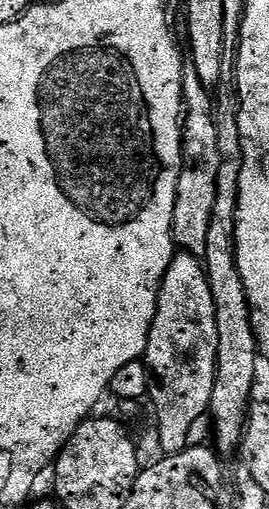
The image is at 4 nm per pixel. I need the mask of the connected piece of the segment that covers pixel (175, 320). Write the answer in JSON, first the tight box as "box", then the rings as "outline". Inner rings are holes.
{"box":[144,250,218,456],"outline":[[[185,250],[176,252],[168,265],[157,292],[157,309],[148,335],[148,347],[144,360],[150,369],[153,386],[150,388],[150,400],[155,407],[157,417],[157,439],[164,456],[179,454],[189,447],[189,435],[193,423],[208,414],[211,392],[214,391],[214,375],[217,370],[218,324],[215,323],[214,296],[211,295],[209,276],[204,262],[193,253]]]}

